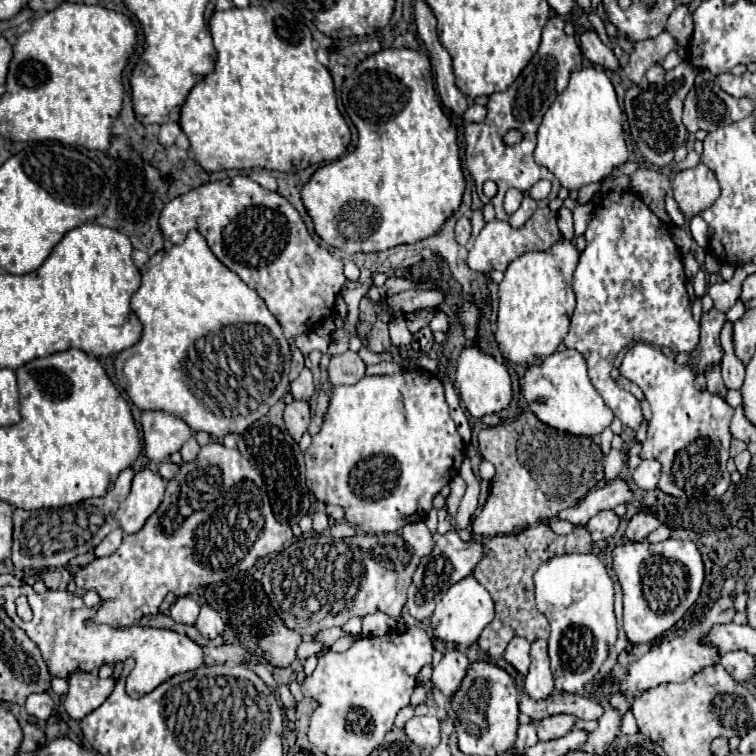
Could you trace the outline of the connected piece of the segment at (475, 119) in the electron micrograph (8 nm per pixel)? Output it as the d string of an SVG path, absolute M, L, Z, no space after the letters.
M470 105L464 119L466 123L480 123L486 117L486 109L482 105Z

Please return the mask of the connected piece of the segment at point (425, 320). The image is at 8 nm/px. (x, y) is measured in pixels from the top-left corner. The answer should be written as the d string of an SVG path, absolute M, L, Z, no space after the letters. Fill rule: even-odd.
M418 309L416 313L410 313L406 317L406 323L408 323L408 329L410 331L418 331L422 327L426 327L434 317L434 309Z

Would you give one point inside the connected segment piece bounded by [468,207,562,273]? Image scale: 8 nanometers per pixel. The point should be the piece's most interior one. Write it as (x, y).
(498, 244)

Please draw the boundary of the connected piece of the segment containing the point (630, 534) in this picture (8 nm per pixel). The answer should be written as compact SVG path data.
M642 509L630 519L630 523L628 523L626 531L624 531L624 539L642 541L658 527L660 527L660 519L656 517L656 513L648 511L648 509Z

